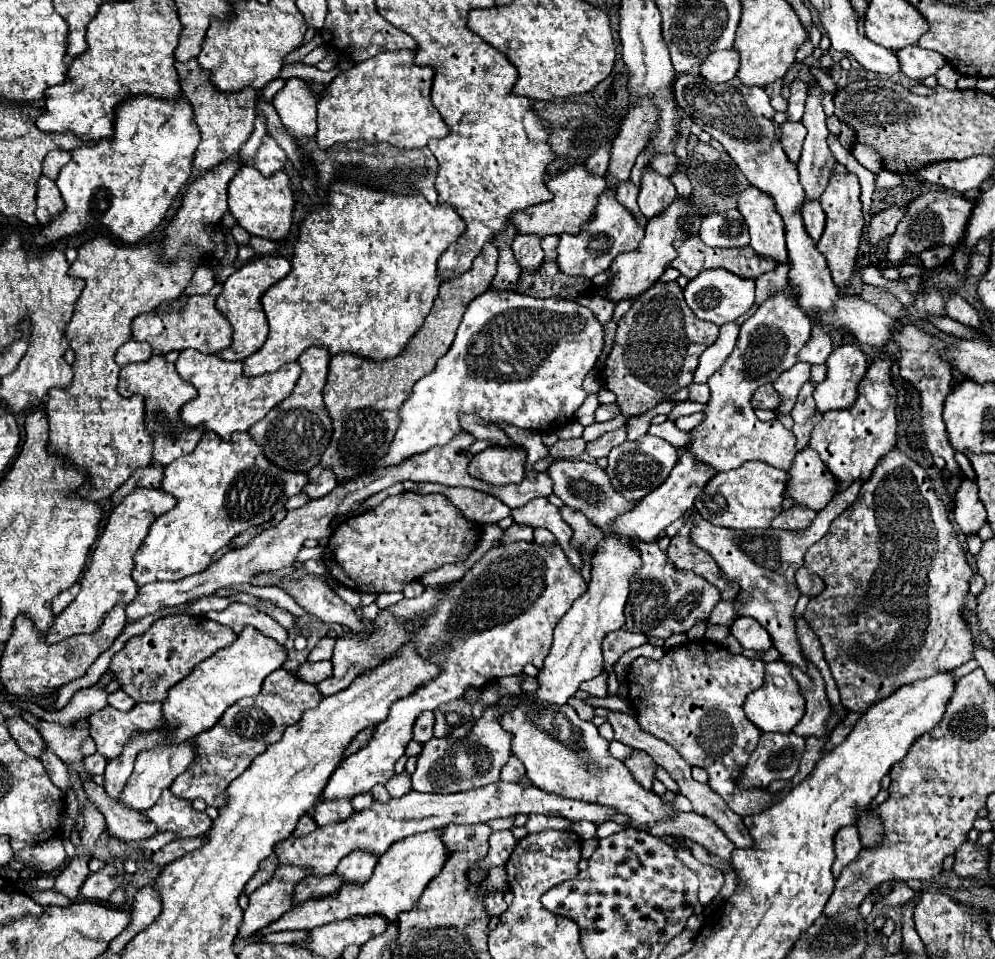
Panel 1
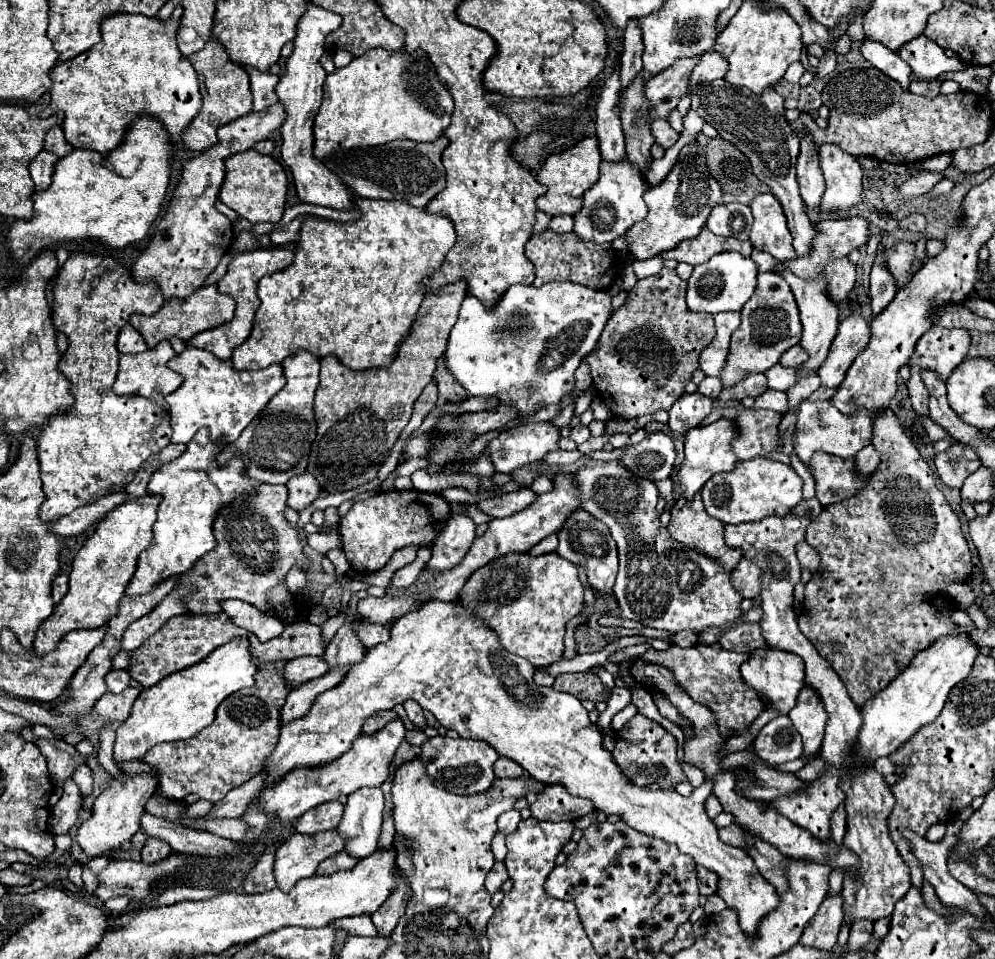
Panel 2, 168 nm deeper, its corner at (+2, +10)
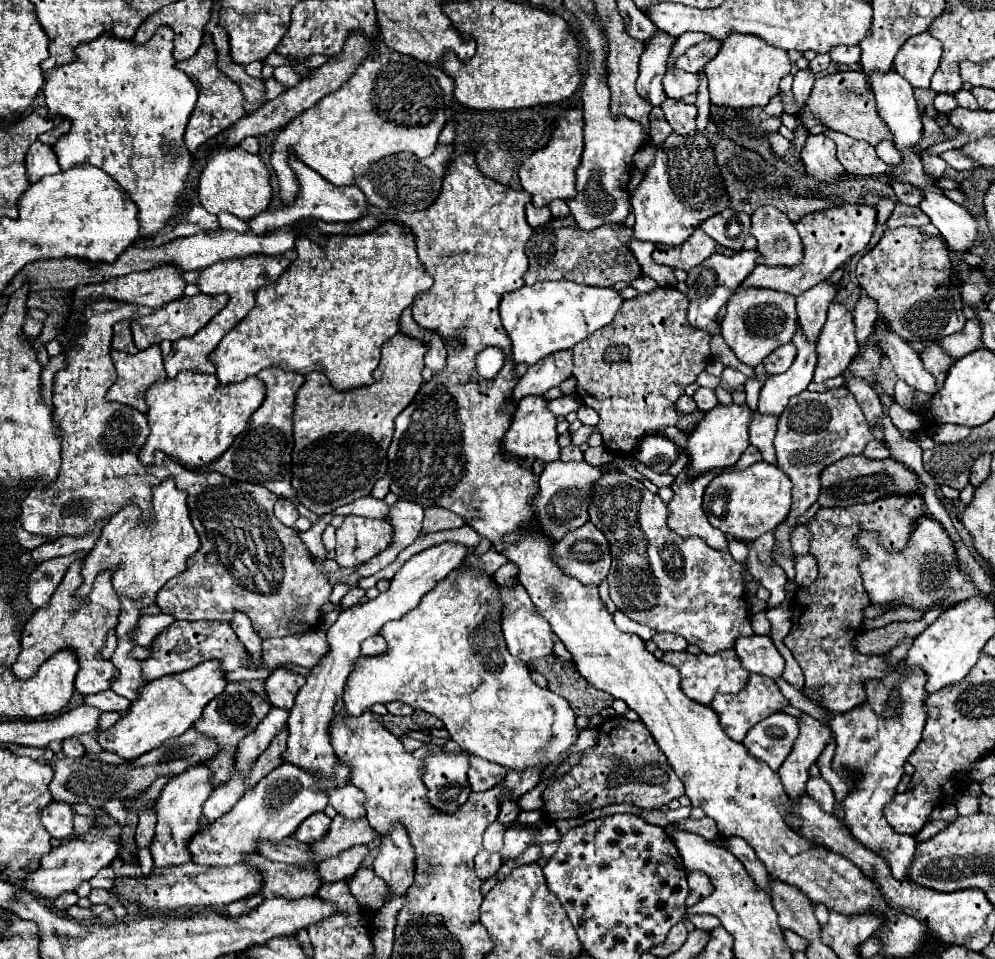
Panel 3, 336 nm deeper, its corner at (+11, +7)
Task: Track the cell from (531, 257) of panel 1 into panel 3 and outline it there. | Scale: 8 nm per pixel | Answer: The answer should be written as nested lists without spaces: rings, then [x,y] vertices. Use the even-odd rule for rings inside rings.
[[[528,203],[528,205],[526,205],[526,219],[528,219],[530,227],[538,227],[538,225],[548,223],[548,221],[552,219],[552,213],[550,213],[548,207],[536,209],[532,203]]]

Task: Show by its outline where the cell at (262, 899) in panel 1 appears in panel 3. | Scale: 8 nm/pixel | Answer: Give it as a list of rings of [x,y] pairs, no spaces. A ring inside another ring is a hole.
[[[336,815],[332,819],[332,827],[326,833],[326,837],[320,843],[312,843],[312,855],[314,855],[314,865],[320,861],[338,855],[340,851],[346,851],[354,845],[368,845],[378,833],[368,825],[368,821],[356,819],[356,821],[346,821],[346,817]]]

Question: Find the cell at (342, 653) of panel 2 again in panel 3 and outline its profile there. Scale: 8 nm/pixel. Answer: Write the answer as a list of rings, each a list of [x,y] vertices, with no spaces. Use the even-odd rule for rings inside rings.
[[[446,541],[440,545],[428,547],[416,555],[412,555],[402,565],[402,569],[394,575],[392,585],[386,593],[380,593],[376,599],[352,605],[350,609],[342,611],[338,621],[326,631],[328,643],[330,643],[328,657],[324,657],[324,661],[320,661],[320,665],[316,665],[316,669],[312,669],[312,673],[306,679],[306,685],[296,695],[296,705],[290,709],[290,717],[288,717],[290,735],[288,735],[288,747],[282,755],[282,761],[290,763],[290,765],[298,765],[300,769],[316,775],[320,779],[320,787],[328,795],[328,805],[332,805],[346,819],[364,817],[364,805],[362,805],[364,793],[352,783],[338,787],[332,781],[334,767],[336,767],[336,755],[334,755],[334,749],[330,743],[330,721],[332,721],[332,707],[334,707],[336,699],[342,697],[342,691],[344,691],[344,685],[352,671],[352,665],[362,655],[360,643],[368,637],[378,635],[378,631],[384,627],[384,623],[388,623],[392,619],[400,619],[404,613],[414,609],[420,603],[422,595],[426,595],[430,589],[436,587],[436,583],[440,579],[444,579],[450,571],[454,571],[456,567],[462,565],[466,553],[468,553],[468,549],[454,541]]]

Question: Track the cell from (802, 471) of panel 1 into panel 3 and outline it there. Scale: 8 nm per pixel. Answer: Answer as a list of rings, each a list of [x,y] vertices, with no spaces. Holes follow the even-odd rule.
[[[864,455],[844,457],[844,459],[832,463],[830,469],[824,469],[824,477],[820,477],[820,481],[824,485],[824,489],[820,491],[820,497],[818,497],[822,507],[850,507],[850,505],[858,505],[858,503],[874,503],[888,495],[912,497],[912,495],[920,493],[920,489],[922,489],[916,473],[892,457],[882,459],[882,461],[866,459]]]

